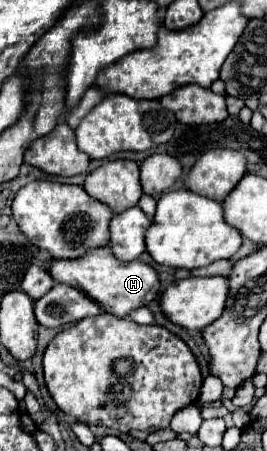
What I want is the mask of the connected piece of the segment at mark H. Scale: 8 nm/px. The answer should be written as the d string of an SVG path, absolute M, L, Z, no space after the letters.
M102 247L100 251L90 251L90 255L86 255L84 259L74 259L74 261L54 259L50 267L50 275L58 283L66 283L76 289L82 289L106 313L112 313L116 317L128 317L134 309L152 303L160 293L160 277L152 265L140 259L124 263L116 259L112 249L108 247Z

